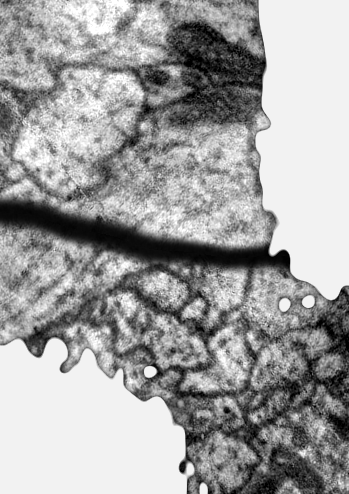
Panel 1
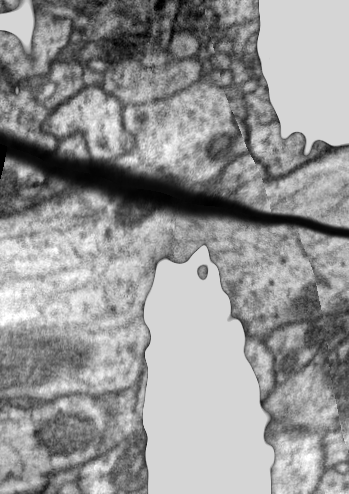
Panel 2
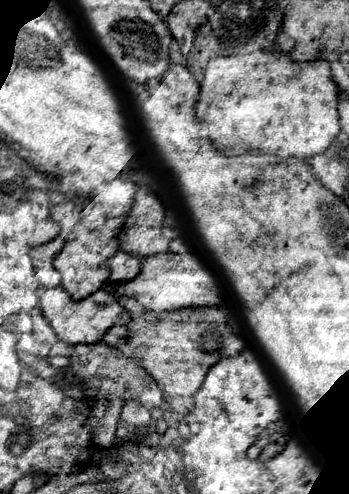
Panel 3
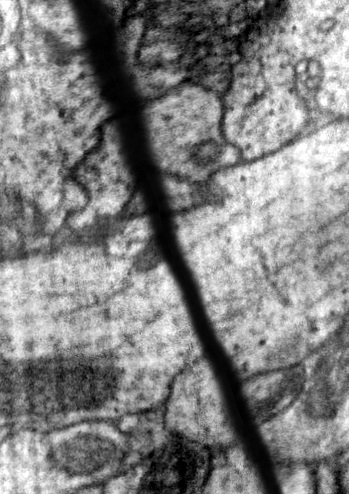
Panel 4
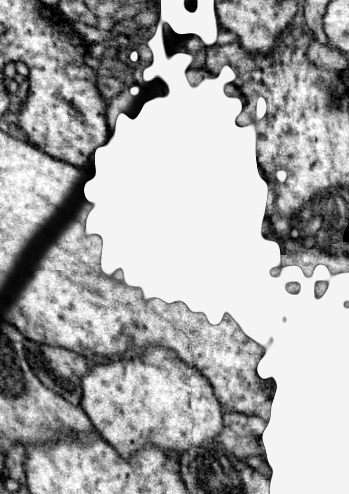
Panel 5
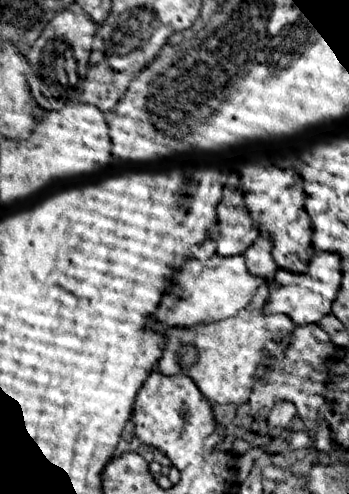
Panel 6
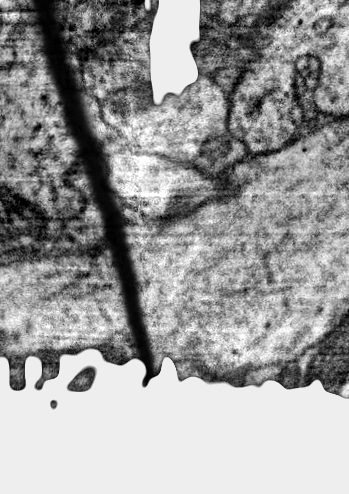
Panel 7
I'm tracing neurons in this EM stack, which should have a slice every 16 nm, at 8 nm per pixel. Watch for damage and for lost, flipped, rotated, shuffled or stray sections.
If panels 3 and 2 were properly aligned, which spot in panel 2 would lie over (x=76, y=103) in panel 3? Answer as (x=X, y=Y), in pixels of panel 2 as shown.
(x=15, y=278)

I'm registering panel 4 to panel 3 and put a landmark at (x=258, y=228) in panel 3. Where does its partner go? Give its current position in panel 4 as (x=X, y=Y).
(x=226, y=313)

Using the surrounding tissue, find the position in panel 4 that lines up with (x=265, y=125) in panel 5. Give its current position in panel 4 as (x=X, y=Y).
(x=75, y=120)

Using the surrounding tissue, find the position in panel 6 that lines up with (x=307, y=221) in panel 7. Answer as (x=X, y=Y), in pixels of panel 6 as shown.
(x=68, y=355)

